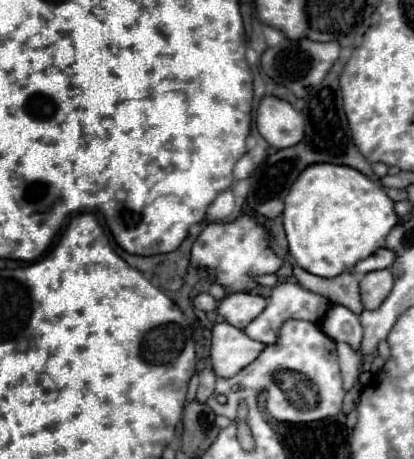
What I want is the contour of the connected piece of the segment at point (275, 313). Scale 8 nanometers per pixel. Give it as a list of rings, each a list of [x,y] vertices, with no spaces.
[[[279,283],[271,297],[267,299],[267,307],[263,309],[261,315],[257,315],[247,327],[245,327],[245,333],[251,337],[251,339],[257,339],[265,345],[273,345],[277,343],[279,339],[279,329],[283,327],[285,321],[289,319],[301,319],[301,321],[309,321],[309,323],[315,323],[315,325],[321,325],[327,311],[331,307],[331,301],[323,295],[317,295],[317,293],[311,293],[311,291],[305,291],[301,285],[297,283]]]

